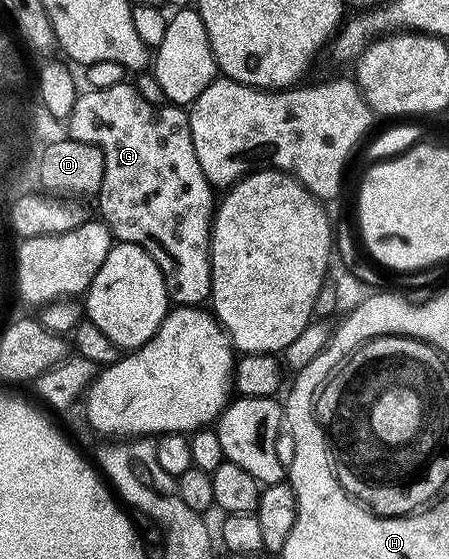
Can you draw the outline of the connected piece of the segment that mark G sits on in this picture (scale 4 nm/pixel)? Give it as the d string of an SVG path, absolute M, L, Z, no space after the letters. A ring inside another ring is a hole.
M123 82L114 86L107 86L105 89L89 87L81 91L74 102L74 110L68 115L66 127L67 135L78 142L90 142L102 150L104 159L104 173L102 174L102 186L98 193L100 200L99 219L108 225L113 237L119 243L142 246L146 254L150 254L160 268L160 273L166 286L166 294L173 305L182 308L199 308L207 305L212 298L212 217L214 215L214 189L206 174L202 174L202 166L198 166L198 154L194 154L194 138L190 138L190 118L183 107L166 104L162 106L152 105L131 83Z

